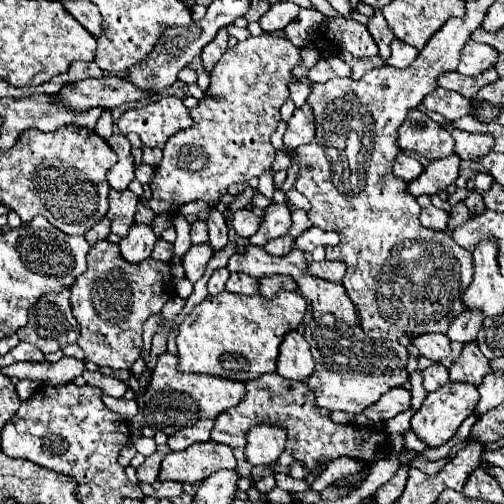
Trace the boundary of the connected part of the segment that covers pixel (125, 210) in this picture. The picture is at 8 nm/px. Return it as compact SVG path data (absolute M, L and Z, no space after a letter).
M110 191L108 195L110 209L108 219L112 223L112 233L118 237L126 237L130 225L134 223L134 213L138 207L138 197L132 191Z

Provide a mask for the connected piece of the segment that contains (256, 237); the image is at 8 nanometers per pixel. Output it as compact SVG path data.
M272 203L266 207L264 221L262 221L258 233L254 233L250 237L250 243L256 247L264 247L270 239L286 235L288 227L290 227L290 211L288 211L286 203L282 203L282 205Z

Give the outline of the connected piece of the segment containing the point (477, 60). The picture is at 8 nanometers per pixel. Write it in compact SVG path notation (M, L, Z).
M468 41L466 47L462 49L462 55L460 55L460 63L456 67L456 71L460 75L470 75L470 77L476 77L478 73L494 67L498 59L498 53L490 47L490 45L484 45L484 43L476 43L476 41Z

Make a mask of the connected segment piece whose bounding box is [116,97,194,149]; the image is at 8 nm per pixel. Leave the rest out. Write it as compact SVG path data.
M162 97L146 107L128 109L116 123L124 135L136 133L146 147L160 149L174 133L194 125L186 105L176 97Z

